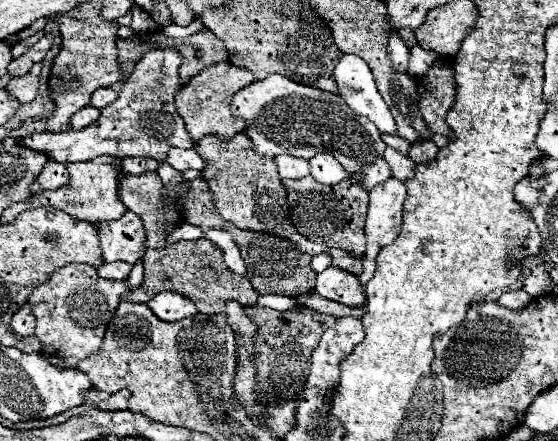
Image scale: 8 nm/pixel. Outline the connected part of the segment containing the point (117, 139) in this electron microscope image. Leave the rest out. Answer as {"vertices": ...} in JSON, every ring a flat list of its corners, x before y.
{"vertices":[[175,48,149,50,137,64,133,74,125,80,119,98,115,104,109,104,101,110,101,116,95,124,83,130,67,132,43,132,23,138,23,146,39,152,47,152,55,162,87,162,101,154,111,154,117,158,141,156,163,162,171,147,193,148,193,142,183,118,175,110,175,94,181,88,179,82,179,64,183,56]]}

